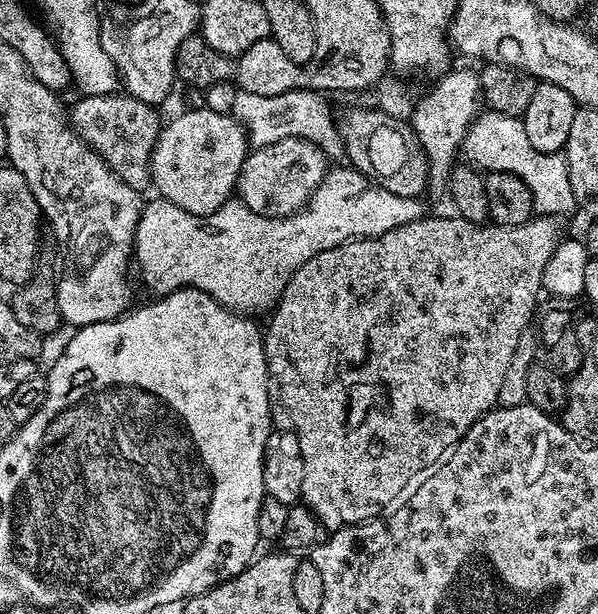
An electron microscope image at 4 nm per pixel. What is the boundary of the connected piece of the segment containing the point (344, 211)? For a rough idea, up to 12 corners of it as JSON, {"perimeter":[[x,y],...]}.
{"perimeter":[[350,164],[307,205],[197,216],[152,197],[133,262],[155,296],[270,311],[317,252],[424,217]]}

